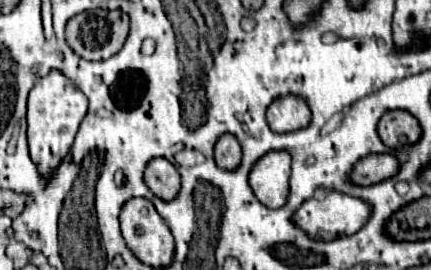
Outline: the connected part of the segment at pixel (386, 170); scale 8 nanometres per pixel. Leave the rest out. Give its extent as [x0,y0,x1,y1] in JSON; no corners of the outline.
[350,154,400,186]

